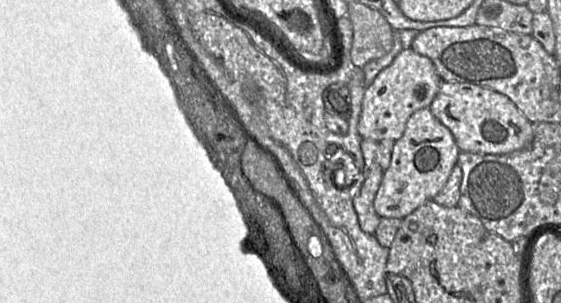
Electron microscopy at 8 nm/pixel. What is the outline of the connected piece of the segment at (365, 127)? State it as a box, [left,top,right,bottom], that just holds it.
[358,48,442,142]

